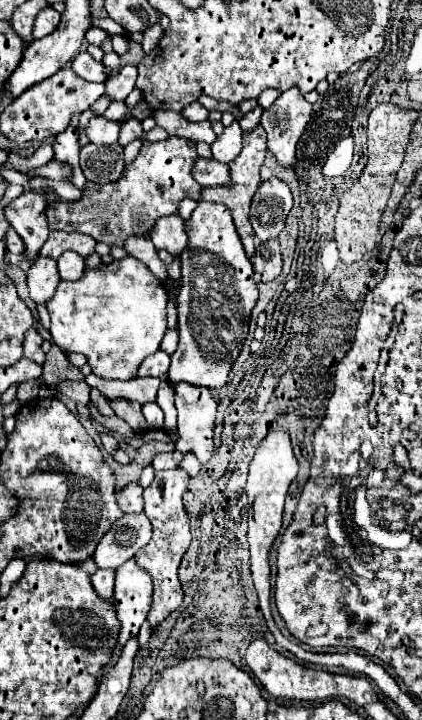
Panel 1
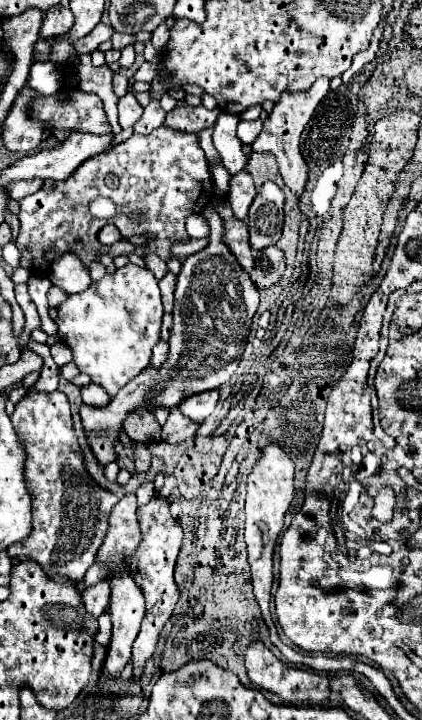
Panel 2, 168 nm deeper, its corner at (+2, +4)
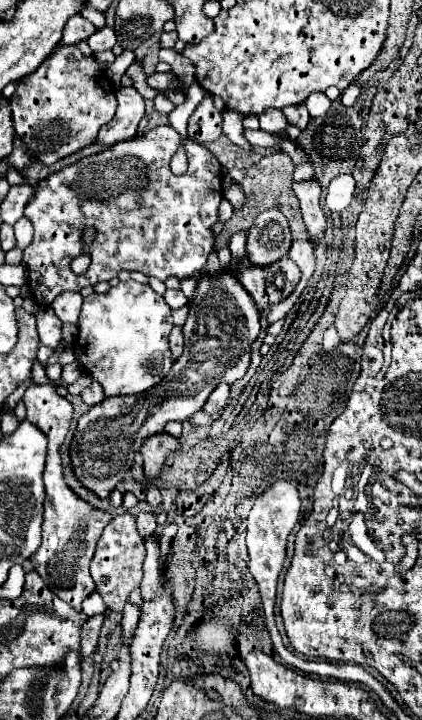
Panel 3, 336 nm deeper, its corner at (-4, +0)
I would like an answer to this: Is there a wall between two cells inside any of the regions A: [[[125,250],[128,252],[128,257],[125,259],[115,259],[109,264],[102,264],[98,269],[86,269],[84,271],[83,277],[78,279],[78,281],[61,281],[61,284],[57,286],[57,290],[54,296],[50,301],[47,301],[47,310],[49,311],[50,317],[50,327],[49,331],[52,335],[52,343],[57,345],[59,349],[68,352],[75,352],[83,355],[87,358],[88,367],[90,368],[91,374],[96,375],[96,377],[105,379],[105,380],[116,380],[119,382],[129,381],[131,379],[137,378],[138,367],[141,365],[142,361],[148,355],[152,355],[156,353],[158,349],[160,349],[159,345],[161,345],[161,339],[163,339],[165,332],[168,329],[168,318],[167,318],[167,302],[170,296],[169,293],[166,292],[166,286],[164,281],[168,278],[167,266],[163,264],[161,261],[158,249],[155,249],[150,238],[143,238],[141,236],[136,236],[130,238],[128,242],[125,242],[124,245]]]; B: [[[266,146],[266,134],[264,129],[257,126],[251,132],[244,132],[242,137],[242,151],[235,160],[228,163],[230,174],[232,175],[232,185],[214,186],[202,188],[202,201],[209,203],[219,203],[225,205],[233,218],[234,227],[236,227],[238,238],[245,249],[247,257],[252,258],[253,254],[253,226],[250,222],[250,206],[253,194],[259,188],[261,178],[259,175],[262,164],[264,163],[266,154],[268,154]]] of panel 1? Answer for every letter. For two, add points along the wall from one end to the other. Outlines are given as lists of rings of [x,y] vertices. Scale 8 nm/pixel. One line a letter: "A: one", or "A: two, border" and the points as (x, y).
A: two, border (129, 256), (138, 258), (163, 282)
B: one

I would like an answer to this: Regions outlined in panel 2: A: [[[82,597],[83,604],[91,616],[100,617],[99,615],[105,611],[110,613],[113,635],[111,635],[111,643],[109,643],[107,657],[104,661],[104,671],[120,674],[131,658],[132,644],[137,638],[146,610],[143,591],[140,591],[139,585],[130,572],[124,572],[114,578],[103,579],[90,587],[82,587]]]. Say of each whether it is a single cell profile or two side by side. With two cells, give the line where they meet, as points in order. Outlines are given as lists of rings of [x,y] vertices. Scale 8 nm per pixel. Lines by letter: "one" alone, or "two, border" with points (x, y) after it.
A: two, border (109, 579), (109, 604), (107, 610)

